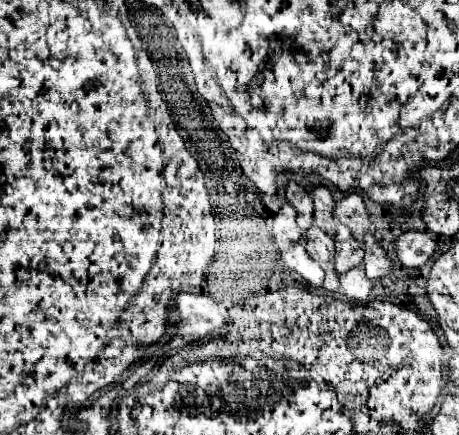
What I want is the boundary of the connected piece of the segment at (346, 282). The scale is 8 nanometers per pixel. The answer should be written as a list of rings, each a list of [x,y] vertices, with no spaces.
[[[362,265],[354,267],[350,273],[340,275],[340,291],[342,291],[350,301],[366,301],[370,289],[372,289],[372,283],[370,283],[370,279],[364,275]]]

